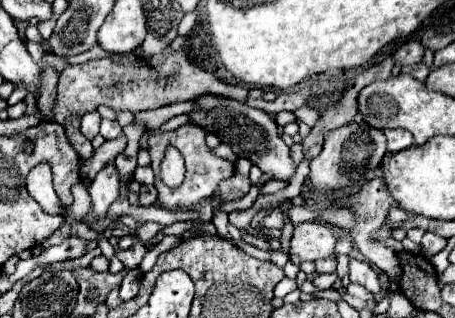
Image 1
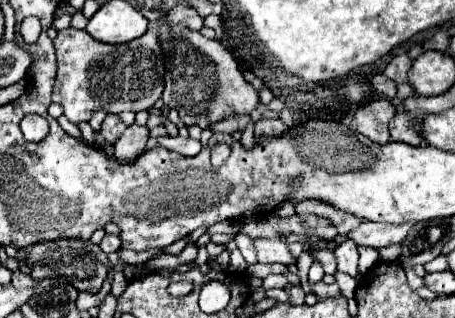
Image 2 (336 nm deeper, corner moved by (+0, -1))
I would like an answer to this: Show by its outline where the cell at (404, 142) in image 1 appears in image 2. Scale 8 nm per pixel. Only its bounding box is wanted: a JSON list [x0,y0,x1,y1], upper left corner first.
[390,112,422,146]

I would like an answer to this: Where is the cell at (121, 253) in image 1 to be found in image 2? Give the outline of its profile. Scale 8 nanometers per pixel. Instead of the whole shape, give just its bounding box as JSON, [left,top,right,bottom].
[100,234,122,254]

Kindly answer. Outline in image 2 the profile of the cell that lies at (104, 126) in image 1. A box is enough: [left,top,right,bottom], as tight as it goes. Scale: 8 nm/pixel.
[100,114,126,144]

